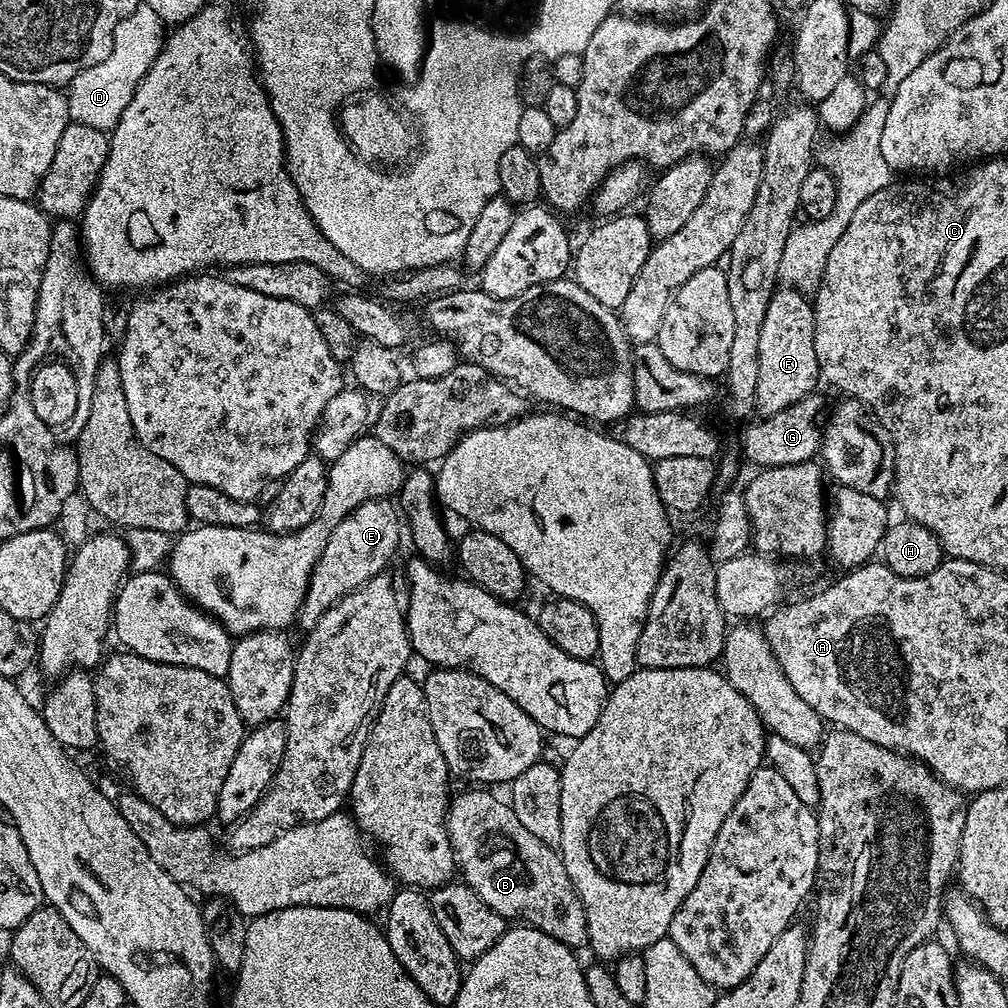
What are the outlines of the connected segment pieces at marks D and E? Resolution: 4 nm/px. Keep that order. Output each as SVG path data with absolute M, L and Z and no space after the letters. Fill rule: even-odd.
M137 3L134 14L122 18L118 22L118 30L114 30L114 46L110 54L98 66L90 66L82 70L67 85L66 99L68 101L68 114L75 123L94 126L98 130L108 132L115 128L116 123L122 118L126 106L130 106L130 98L142 82L146 70L158 58L160 49L164 47L166 39L166 25L163 20L150 10L150 6Z
M370 499L358 505L352 513L338 523L314 566L304 601L300 607L298 624L304 630L316 625L318 618L330 610L346 594L361 588L367 580L381 575L392 560L400 544L402 516L391 499Z

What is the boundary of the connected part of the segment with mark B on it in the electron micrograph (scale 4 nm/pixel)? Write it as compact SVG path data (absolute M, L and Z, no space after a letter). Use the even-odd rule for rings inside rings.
M486 788L469 789L457 797L455 795L449 801L449 808L445 813L448 837L463 883L468 884L482 902L486 902L495 913L502 914L506 920L524 918L525 923L550 934L568 948L585 949L591 943L589 927L586 926L585 907L582 906L582 900L578 898L577 891L570 882L559 853L526 829L514 814L511 805L505 801L503 803L490 793L493 791Z

